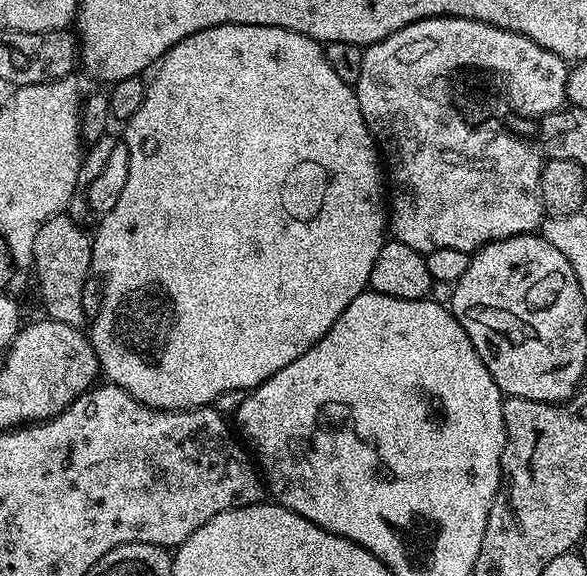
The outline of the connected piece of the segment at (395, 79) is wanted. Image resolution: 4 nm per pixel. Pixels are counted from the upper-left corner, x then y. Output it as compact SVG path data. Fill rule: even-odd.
M424 18L418 22L407 24L399 28L391 36L383 40L373 42L370 46L364 47L363 69L359 72L359 80L356 84L357 99L359 100L359 112L363 112L363 120L369 125L369 133L375 139L376 149L383 159L384 169L387 171L387 230L396 241L407 244L407 248L415 248L420 254L429 254L439 248L455 248L466 252L476 252L488 242L498 242L504 238L510 238L516 234L531 234L540 227L543 221L543 203L539 197L541 184L541 168L543 165L542 155L538 147L505 130L492 130L489 124L476 124L472 126L463 115L457 111L455 98L450 93L447 83L449 75L457 69L470 66L473 69L487 68L493 76L503 80L503 90L509 93L509 102L521 114L537 114L544 116L553 110L562 109L566 105L565 84L569 79L570 67L566 59L559 57L555 52L535 44L527 36L519 32L504 30L498 26L492 26L486 22L480 22L474 18Z

